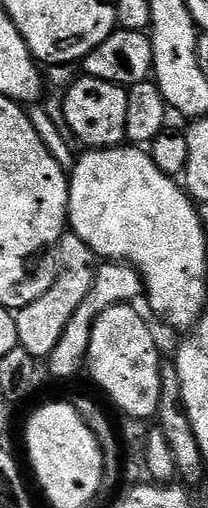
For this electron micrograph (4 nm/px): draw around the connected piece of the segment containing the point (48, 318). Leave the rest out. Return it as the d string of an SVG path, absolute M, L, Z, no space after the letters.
M72 231L63 232L56 245L56 253L62 259L62 269L58 277L51 282L50 288L46 288L37 297L30 299L28 306L17 309L16 334L18 335L18 347L23 348L35 358L48 358L52 350L56 350L56 342L60 342L60 334L64 334L64 328L76 314L80 302L88 295L88 289L96 278L96 270L100 263L100 257L90 249L88 242L80 238Z

